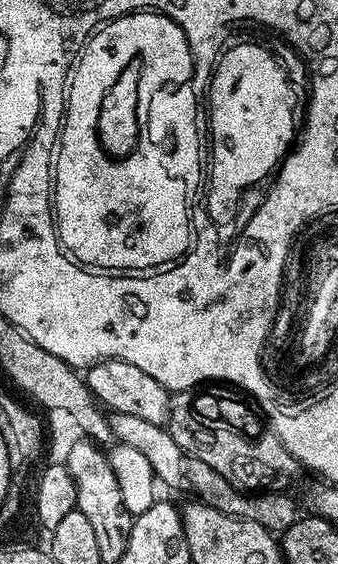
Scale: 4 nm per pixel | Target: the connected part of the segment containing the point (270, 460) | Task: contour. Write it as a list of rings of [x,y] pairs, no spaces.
[[[180,391],[171,398],[166,428],[168,434],[192,457],[202,459],[206,467],[214,467],[228,479],[232,486],[241,492],[253,492],[269,488],[274,480],[273,488],[283,490],[290,479],[300,472],[300,463],[295,454],[289,452],[287,446],[281,443],[277,432],[270,429],[263,430],[255,439],[247,438],[236,433],[220,421],[211,422],[210,419],[200,419],[192,410],[193,394]]]

